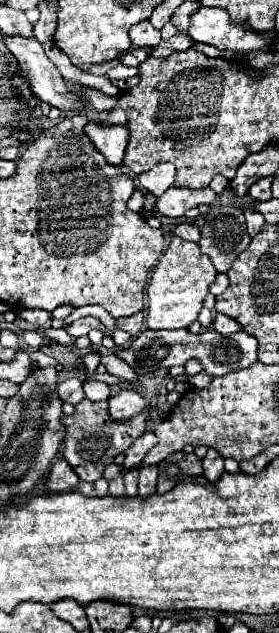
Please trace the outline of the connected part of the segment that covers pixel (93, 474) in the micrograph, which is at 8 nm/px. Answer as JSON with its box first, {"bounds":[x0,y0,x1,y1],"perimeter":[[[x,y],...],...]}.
{"bounds":[63,399,147,483],"perimeter":[[[83,399],[75,407],[73,415],[63,415],[63,425],[65,425],[65,431],[67,431],[63,457],[83,481],[93,483],[99,477],[103,477],[105,467],[109,463],[113,463],[115,455],[123,453],[127,449],[127,445],[131,445],[141,433],[145,433],[145,423],[147,423],[145,411],[141,415],[125,421],[125,423],[115,423],[115,421],[111,421],[107,409],[109,409],[107,401]]]}

